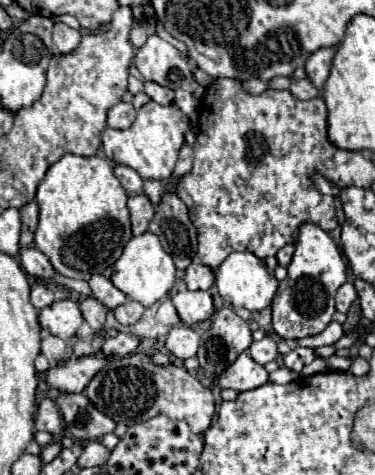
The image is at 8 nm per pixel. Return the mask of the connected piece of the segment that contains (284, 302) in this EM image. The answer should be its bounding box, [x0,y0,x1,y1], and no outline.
[271,223,347,341]

